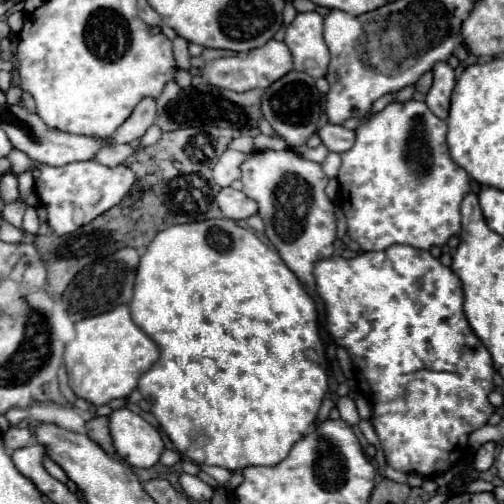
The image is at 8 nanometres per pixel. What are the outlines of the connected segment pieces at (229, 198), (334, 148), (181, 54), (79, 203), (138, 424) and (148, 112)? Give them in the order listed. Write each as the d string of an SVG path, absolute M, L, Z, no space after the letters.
M222 188L216 196L216 204L220 206L222 214L230 220L246 220L258 212L258 206L254 200L250 200L244 192L234 190L234 188Z
M326 124L318 130L318 136L322 140L322 144L330 150L330 152L346 152L352 148L354 140L356 140L356 132L346 130L344 126L336 126L336 124Z
M176 36L172 40L174 44L174 58L176 58L176 66L182 70L190 70L190 56L188 56L188 42L180 36Z
M96 160L72 162L60 168L40 164L40 176L36 180L36 194L48 210L48 224L56 234L70 234L80 226L92 222L102 212L116 206L132 188L134 174L126 166L104 166Z
M118 408L110 414L110 434L116 454L136 468L150 468L160 460L164 442L160 432L140 414Z
M142 98L130 118L116 130L112 136L114 142L118 144L128 144L134 138L140 138L156 120L156 100L154 98Z

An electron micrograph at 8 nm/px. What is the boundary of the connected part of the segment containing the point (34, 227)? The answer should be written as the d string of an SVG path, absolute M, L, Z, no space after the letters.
M28 206L26 214L24 214L24 232L28 234L36 234L38 232L38 216L36 216L36 208Z

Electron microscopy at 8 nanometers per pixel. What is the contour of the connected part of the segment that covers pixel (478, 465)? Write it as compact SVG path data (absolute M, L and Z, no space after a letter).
M496 442L482 444L474 456L474 468L476 470L488 470L494 462L494 454L496 454Z

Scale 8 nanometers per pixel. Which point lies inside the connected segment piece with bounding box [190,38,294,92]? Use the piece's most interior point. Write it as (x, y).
(259, 68)

